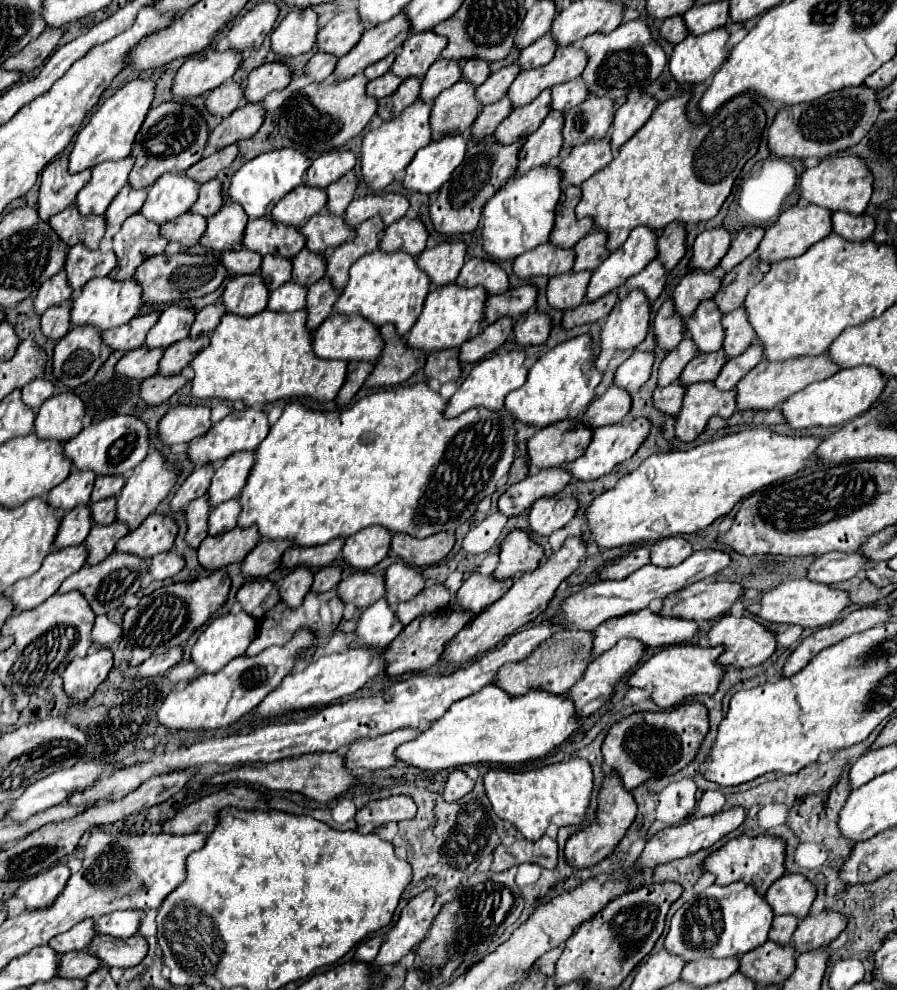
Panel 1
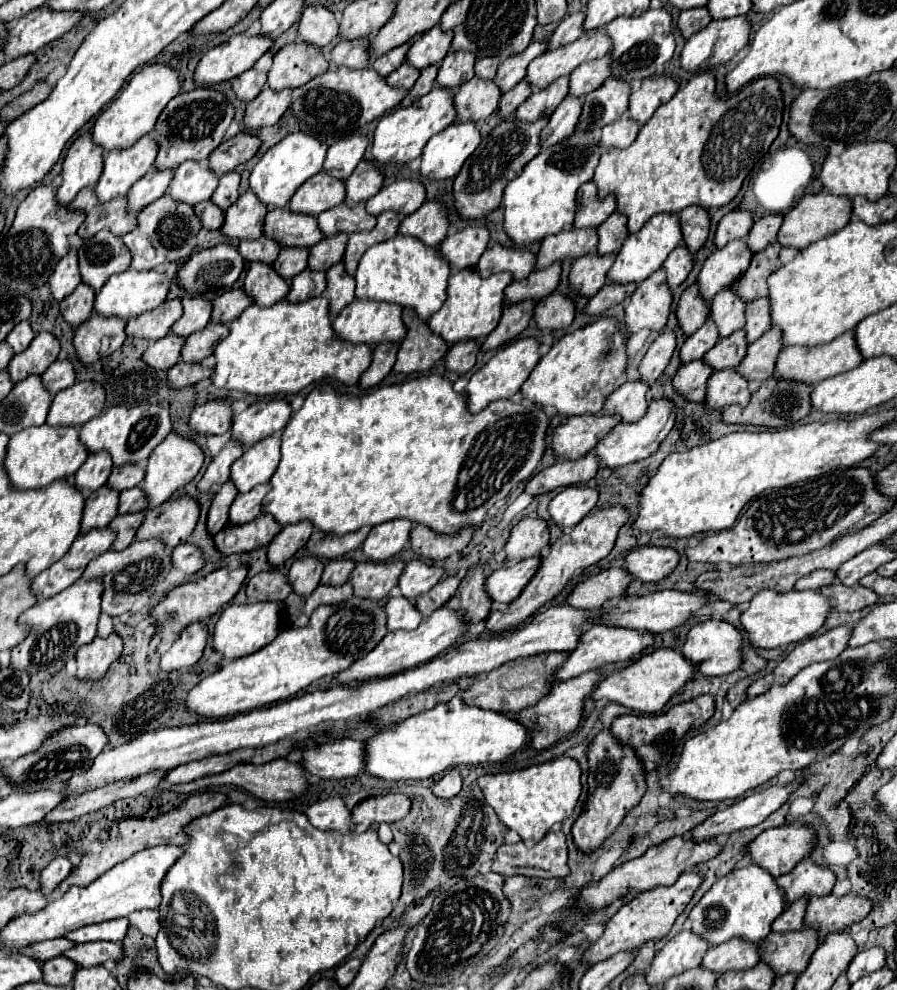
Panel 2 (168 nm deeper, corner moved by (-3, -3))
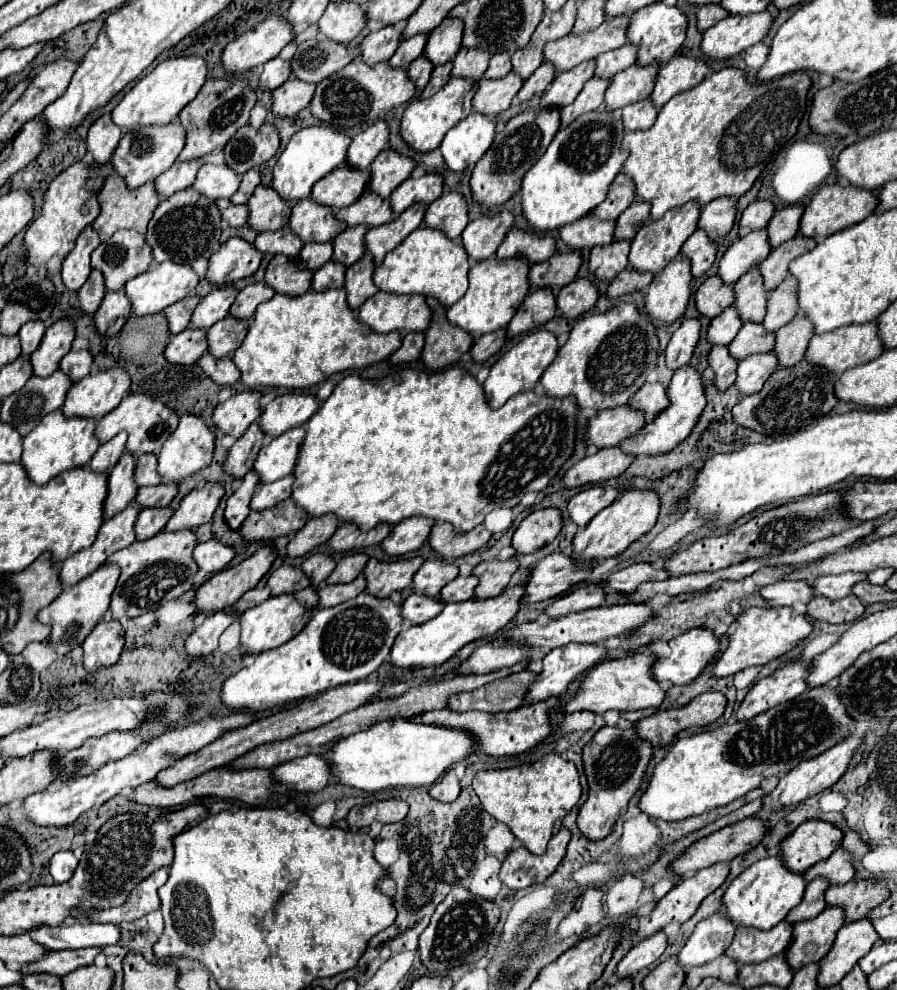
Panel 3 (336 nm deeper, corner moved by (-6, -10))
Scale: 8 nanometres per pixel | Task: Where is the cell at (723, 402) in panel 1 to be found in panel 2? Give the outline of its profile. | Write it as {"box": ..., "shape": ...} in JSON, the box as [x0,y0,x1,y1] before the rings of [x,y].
{"box":[705,371,749,411],"shape":[[[715,371],[707,381],[707,395],[705,395],[705,409],[717,411],[729,405],[747,407],[749,403],[749,389],[747,381],[735,371]]]}

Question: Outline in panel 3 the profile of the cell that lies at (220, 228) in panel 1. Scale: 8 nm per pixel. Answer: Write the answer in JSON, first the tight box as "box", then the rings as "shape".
{"box":[248,186,292,232],"shape":[[[258,186],[248,200],[248,224],[258,232],[280,230],[288,224],[290,206],[292,202],[278,198],[276,190],[272,190],[270,186]]]}

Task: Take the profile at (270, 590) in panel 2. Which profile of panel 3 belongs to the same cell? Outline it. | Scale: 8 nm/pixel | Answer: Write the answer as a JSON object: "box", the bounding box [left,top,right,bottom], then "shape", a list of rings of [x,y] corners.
{"box":[268,566,310,596],"shape":[[[280,566],[278,570],[274,570],[268,578],[268,586],[272,588],[272,596],[284,594],[284,592],[298,592],[302,588],[306,588],[310,584],[310,578],[294,566]]]}

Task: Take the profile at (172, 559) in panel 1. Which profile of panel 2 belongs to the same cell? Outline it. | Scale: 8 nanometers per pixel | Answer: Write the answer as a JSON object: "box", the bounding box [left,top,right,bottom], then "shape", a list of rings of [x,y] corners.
{"box":[171,543,203,575],"shape":[[[189,543],[177,545],[171,553],[171,559],[173,559],[173,567],[183,571],[185,575],[193,575],[203,567],[201,551],[195,545],[189,545]]]}

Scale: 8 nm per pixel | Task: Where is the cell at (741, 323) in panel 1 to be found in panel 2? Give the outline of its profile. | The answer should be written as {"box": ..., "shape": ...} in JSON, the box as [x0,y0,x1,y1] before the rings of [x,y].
{"box":[745,299,769,343],"shape":[[[755,299],[753,303],[747,303],[745,307],[745,333],[747,333],[747,343],[757,341],[769,327],[769,299]]]}

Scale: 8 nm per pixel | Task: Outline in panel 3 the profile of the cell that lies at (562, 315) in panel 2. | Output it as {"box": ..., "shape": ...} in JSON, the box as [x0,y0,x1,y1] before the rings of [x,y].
{"box":[556,278,600,318],"shape":[[[576,278],[560,290],[556,304],[566,318],[578,318],[596,304],[598,296],[600,294],[594,282],[590,282],[588,278]]]}

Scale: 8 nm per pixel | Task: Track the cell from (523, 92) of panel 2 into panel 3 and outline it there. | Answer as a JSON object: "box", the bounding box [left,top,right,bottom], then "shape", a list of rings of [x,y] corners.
{"box":[518,62,556,100],"shape":[[[544,62],[522,86],[522,90],[518,92],[518,100],[530,100],[532,96],[540,96],[548,90],[548,86],[552,84],[556,76],[554,66],[550,66],[550,62]]]}

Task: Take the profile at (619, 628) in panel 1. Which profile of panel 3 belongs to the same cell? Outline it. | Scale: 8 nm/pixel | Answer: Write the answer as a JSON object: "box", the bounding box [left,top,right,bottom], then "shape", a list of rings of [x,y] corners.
{"box":[522,644,606,704],"shape":[[[568,644],[564,648],[554,648],[544,658],[544,668],[536,676],[536,682],[530,684],[526,698],[522,704],[542,702],[552,696],[560,696],[572,680],[586,674],[592,666],[596,666],[606,648],[596,644]]]}

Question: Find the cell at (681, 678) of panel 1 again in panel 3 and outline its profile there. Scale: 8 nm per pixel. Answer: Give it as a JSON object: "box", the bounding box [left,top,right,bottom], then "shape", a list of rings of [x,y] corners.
{"box":[560,654,664,714],"shape":[[[632,654],[618,660],[604,660],[596,664],[580,682],[578,694],[560,708],[560,712],[570,714],[576,710],[590,710],[594,714],[604,714],[606,710],[642,710],[642,708],[658,708],[664,700],[664,690],[658,686],[658,682],[652,678],[650,668],[654,664],[656,656],[652,654]]]}

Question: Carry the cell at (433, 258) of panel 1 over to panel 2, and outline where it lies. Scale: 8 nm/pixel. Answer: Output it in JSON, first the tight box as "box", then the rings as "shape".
{"box":[439,227,489,269],"shape":[[[465,227],[443,239],[439,255],[449,263],[451,269],[469,269],[483,255],[489,245],[489,231],[485,227]]]}

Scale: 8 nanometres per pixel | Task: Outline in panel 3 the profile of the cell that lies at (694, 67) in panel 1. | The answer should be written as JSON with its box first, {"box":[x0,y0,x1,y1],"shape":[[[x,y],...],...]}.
{"box":[702,10,774,60],"shape":[[[768,10],[758,14],[730,14],[704,32],[702,52],[714,60],[740,54],[768,34],[772,20],[774,16]]]}

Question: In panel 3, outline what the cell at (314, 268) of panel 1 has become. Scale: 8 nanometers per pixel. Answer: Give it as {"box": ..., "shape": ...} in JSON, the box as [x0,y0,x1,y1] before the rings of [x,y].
{"box":[332,226,368,266],"shape":[[[350,226],[342,234],[338,234],[334,238],[334,256],[332,256],[332,260],[350,266],[358,258],[362,258],[364,252],[366,252],[366,242],[364,242],[366,232],[368,232],[368,226]]]}

